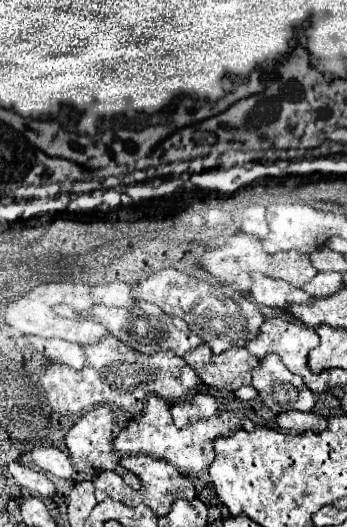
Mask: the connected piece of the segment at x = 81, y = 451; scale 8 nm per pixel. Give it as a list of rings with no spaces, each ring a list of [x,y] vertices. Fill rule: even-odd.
[[[98,406],[90,412],[86,412],[78,422],[74,422],[74,426],[70,428],[68,436],[66,436],[66,446],[68,446],[68,452],[72,456],[72,462],[74,466],[78,468],[78,472],[86,472],[86,474],[98,474],[102,470],[114,470],[118,472],[124,482],[134,488],[134,490],[140,490],[142,488],[142,480],[134,474],[134,472],[128,472],[126,468],[122,468],[118,462],[120,462],[120,454],[114,450],[114,444],[112,444],[112,430],[114,430],[114,424],[116,424],[116,414],[108,408],[108,406]]]

